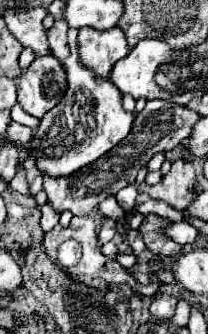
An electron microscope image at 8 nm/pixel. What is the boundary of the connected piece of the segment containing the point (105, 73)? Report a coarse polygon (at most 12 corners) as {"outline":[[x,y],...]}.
{"outline":[[82,28],[82,64],[102,78],[130,54],[120,28]]}

